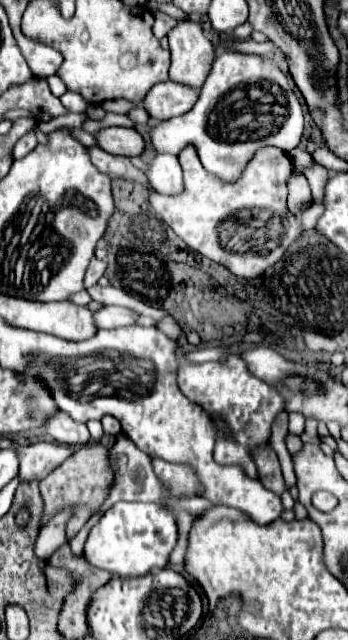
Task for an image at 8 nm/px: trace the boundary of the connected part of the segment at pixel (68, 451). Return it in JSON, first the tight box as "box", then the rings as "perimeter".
{"box":[18,441,74,481],"perimeter":[[[40,441],[34,445],[18,447],[20,455],[20,479],[22,481],[42,481],[60,463],[64,463],[74,453],[72,447],[54,441]]]}

